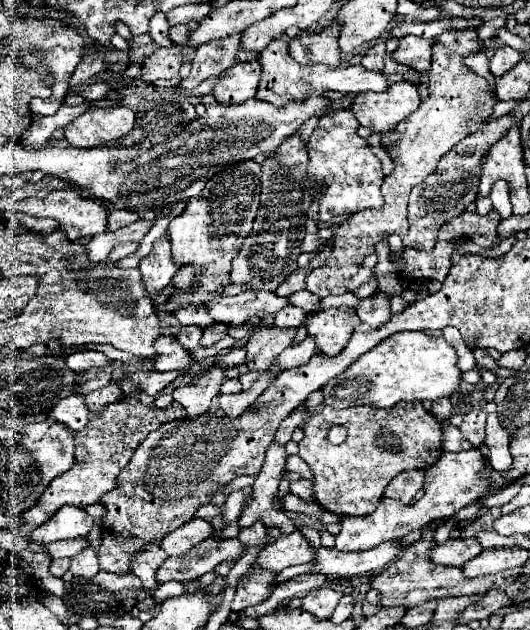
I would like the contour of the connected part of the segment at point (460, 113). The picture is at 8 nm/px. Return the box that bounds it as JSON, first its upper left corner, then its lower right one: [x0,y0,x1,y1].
[306,30,496,298]

